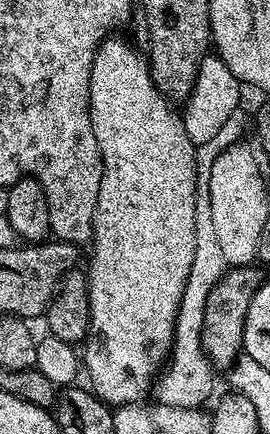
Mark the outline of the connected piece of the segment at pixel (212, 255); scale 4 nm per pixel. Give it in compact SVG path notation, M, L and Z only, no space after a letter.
M239 109L230 112L230 117L222 124L222 129L206 140L206 144L196 148L196 187L194 188L194 220L196 221L196 243L194 244L194 264L190 264L190 276L182 292L182 300L176 317L176 337L166 359L166 365L159 371L154 382L154 398L161 406L195 410L203 407L204 401L212 394L212 373L214 367L208 361L202 348L202 322L206 320L206 302L214 284L229 269L226 256L218 241L211 215L210 170L214 160L225 152L226 148L239 143L244 138L244 118Z

